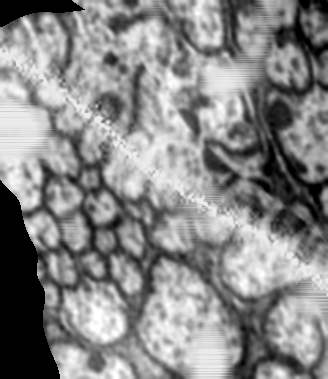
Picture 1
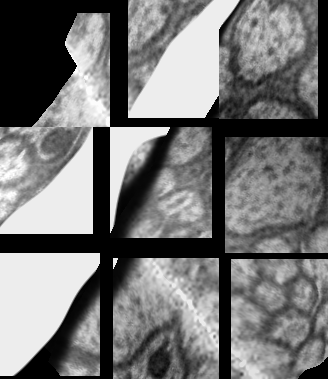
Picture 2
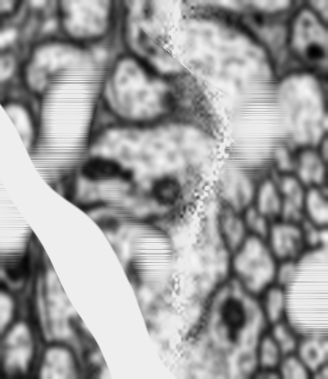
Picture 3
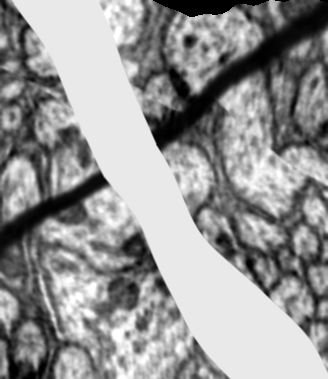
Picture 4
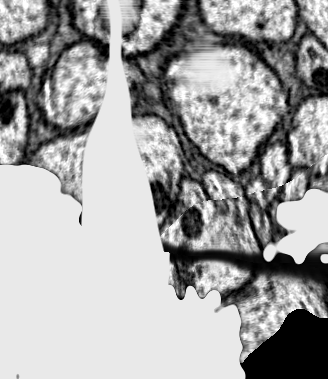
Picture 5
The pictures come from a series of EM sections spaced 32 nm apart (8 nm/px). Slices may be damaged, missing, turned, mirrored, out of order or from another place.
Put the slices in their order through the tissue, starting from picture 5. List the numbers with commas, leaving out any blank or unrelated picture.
5, 3, 4, 1, 2

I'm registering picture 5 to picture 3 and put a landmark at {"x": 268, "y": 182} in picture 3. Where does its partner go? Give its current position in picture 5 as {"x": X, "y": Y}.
{"x": 257, "y": 182}

